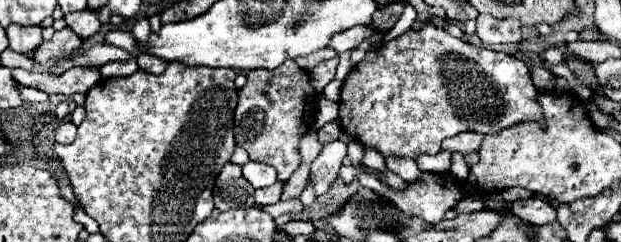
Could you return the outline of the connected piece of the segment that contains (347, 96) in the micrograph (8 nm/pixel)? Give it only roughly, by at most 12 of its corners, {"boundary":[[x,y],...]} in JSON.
{"boundary":[[425,24],[353,66],[341,130],[383,158],[543,126],[527,64]]}

